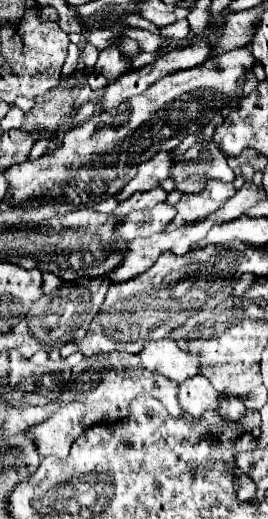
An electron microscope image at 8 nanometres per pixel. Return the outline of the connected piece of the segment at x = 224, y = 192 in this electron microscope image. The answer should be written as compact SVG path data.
M209 180L207 188L201 194L183 194L183 198L177 204L177 216L173 222L167 224L167 230L173 232L185 224L195 224L201 222L205 216L221 208L237 190L233 184L219 182L219 180Z

